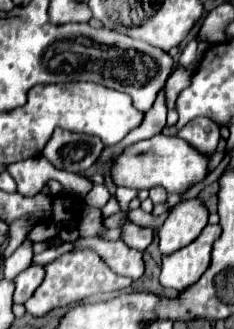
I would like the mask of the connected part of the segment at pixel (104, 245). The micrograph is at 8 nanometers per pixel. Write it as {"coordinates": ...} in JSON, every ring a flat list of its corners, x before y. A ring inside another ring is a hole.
{"coordinates":[[78,238,74,250,92,249,116,272,138,280,144,274,144,260,140,250,130,250,122,240,103,240,100,238]]}

